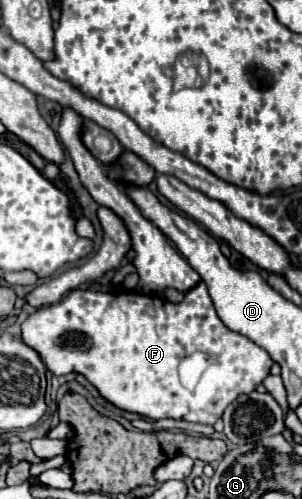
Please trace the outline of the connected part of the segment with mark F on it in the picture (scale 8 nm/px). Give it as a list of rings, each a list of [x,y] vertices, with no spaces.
[[[203,282],[197,284],[191,292],[187,292],[183,302],[179,302],[179,304],[167,302],[167,300],[163,300],[159,296],[143,296],[139,292],[115,292],[115,294],[111,294],[111,292],[73,290],[59,304],[43,306],[35,314],[31,314],[21,326],[21,338],[23,338],[23,342],[27,346],[31,346],[41,356],[41,360],[45,362],[45,366],[53,374],[61,376],[61,374],[69,374],[69,372],[79,372],[101,392],[101,396],[105,400],[109,400],[111,404],[115,404],[121,410],[127,410],[127,412],[133,412],[133,414],[139,414],[139,416],[147,416],[151,420],[161,420],[161,418],[175,418],[177,420],[177,418],[183,418],[183,420],[189,420],[189,422],[201,422],[201,424],[211,424],[213,426],[221,418],[227,404],[231,404],[231,400],[235,400],[235,396],[239,396],[239,392],[251,392],[251,390],[257,388],[257,384],[263,382],[263,378],[269,374],[269,368],[273,364],[271,356],[263,348],[259,348],[247,336],[229,330],[219,320],[219,316],[215,314],[213,302],[209,298],[207,286]]]

